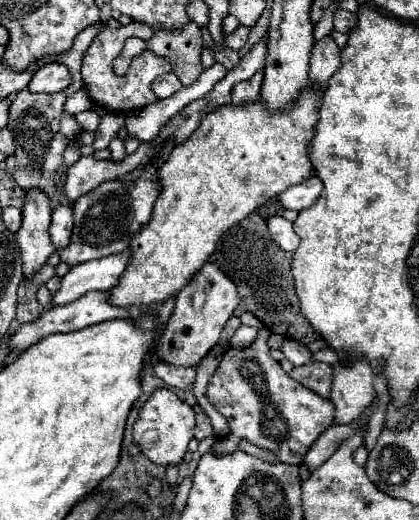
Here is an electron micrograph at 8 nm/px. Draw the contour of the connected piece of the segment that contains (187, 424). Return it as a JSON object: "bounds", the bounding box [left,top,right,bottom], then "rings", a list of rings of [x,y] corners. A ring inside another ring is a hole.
{"bounds":[133,388,195,468],"rings":[[[161,388],[161,390],[155,390],[155,394],[151,394],[151,398],[141,408],[139,420],[135,422],[135,428],[133,428],[133,438],[151,462],[167,468],[171,464],[179,466],[183,462],[187,444],[193,438],[193,428],[195,428],[193,408],[189,408],[189,404],[179,400],[177,394],[173,394],[171,390]]]}

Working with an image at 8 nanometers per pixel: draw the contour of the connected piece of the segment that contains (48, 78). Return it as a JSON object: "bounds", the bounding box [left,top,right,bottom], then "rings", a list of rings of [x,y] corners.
{"bounds":[29,62,71,94],"rings":[[[53,62],[35,72],[35,76],[29,82],[31,92],[43,92],[43,94],[53,94],[61,92],[71,84],[71,74],[67,72],[65,66]]]}

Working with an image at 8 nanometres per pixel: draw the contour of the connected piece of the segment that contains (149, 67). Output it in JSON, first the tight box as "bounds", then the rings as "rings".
{"bounds":[81,22,173,112],"rings":[[[131,22],[131,24],[121,26],[121,28],[117,28],[117,30],[105,28],[105,30],[101,30],[101,32],[95,36],[93,44],[89,46],[89,50],[87,50],[85,58],[83,58],[81,74],[83,74],[83,84],[85,84],[87,92],[89,92],[89,96],[93,98],[93,102],[107,106],[111,112],[131,112],[131,110],[145,108],[145,106],[151,104],[151,102],[157,102],[155,94],[151,92],[151,82],[153,82],[157,76],[161,76],[161,74],[173,70],[171,64],[169,64],[165,58],[153,54],[151,50],[143,50],[141,54],[137,54],[137,56],[133,58],[129,72],[127,72],[125,76],[117,76],[117,74],[113,72],[113,60],[119,56],[119,52],[123,50],[125,40],[127,40],[129,36],[137,36],[137,38],[141,38],[141,40],[147,42],[147,40],[153,36],[153,30],[151,30],[151,28],[145,28],[145,24],[137,24],[137,22]]]}

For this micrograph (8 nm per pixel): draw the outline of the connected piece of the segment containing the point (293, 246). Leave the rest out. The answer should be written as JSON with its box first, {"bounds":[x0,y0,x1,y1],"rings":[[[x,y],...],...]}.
{"bounds":[267,216,299,252],"rings":[[[271,216],[267,218],[267,228],[269,234],[273,236],[273,240],[285,250],[285,252],[295,252],[299,246],[299,236],[293,230],[293,224],[289,220],[285,220],[283,216]]]}

